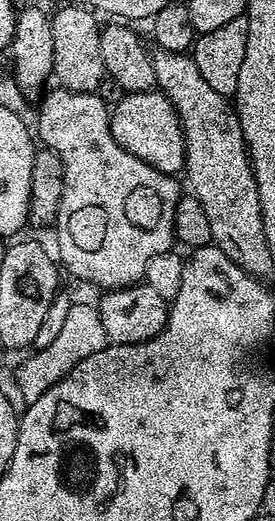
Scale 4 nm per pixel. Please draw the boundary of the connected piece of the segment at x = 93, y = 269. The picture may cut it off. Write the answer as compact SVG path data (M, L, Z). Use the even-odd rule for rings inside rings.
M59 86L53 89L39 101L40 113L36 124L34 120L34 132L37 137L44 136L43 147L56 152L64 167L62 202L54 225L59 263L66 272L68 267L70 275L88 284L97 284L100 290L139 284L144 278L146 262L150 262L154 254L173 251L174 210L182 195L182 189L176 185L177 177L154 170L154 166L142 162L142 158L134 158L134 154L122 150L122 146L114 142L108 121L110 108L97 99L96 92L71 92Z

